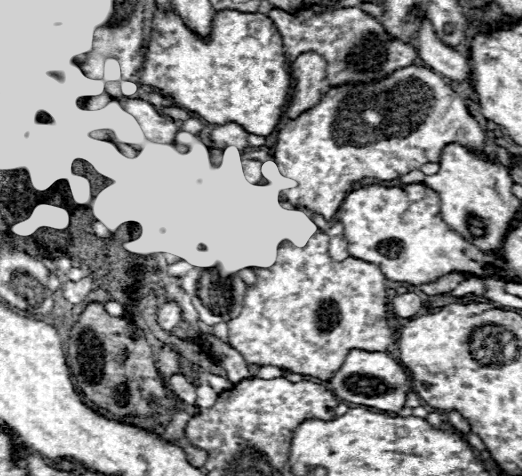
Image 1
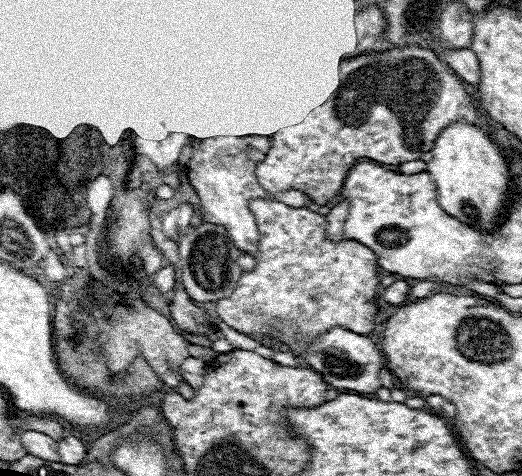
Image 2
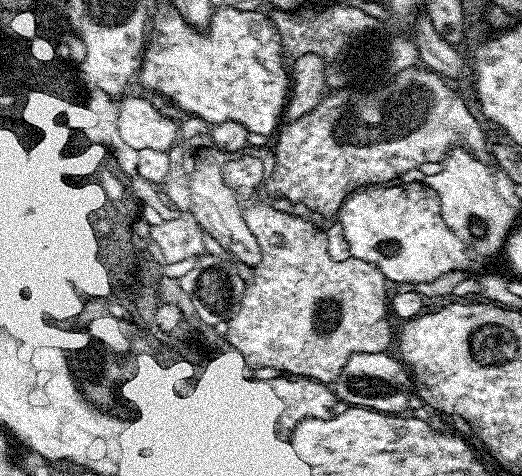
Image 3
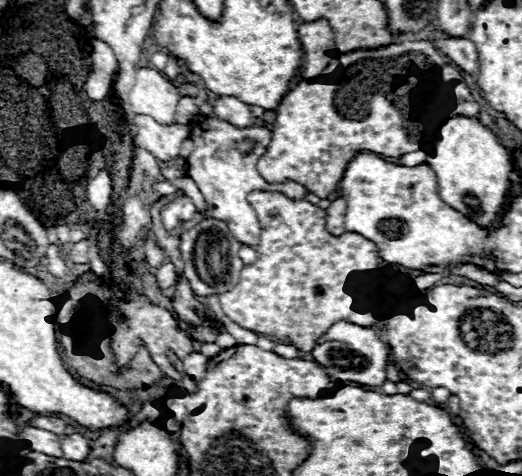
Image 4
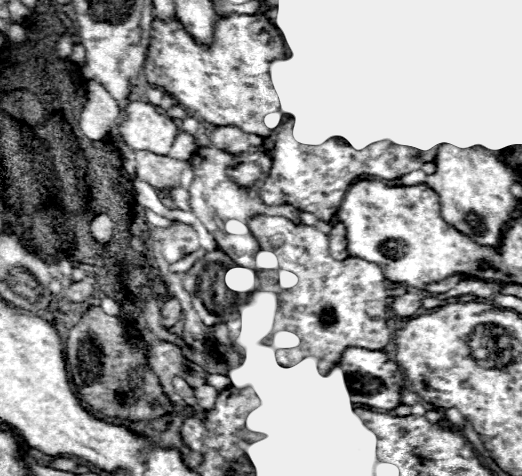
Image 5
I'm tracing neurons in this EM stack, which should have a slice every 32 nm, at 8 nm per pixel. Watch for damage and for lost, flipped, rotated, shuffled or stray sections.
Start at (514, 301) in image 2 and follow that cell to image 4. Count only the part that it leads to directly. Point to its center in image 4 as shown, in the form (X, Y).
(509, 291)

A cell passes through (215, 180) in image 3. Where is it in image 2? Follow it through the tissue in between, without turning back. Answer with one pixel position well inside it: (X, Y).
(223, 168)

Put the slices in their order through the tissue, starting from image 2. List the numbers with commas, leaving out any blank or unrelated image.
2, 4, 5, 1, 3

